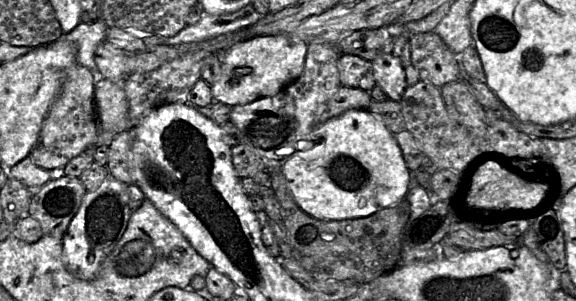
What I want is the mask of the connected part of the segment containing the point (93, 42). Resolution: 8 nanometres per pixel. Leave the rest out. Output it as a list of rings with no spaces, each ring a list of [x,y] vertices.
[[[102,20],[93,23],[81,22],[68,34],[63,34],[60,41],[69,42],[76,48],[76,63],[86,67],[94,75],[99,71],[94,61],[94,52],[97,46],[105,41],[107,30]]]

